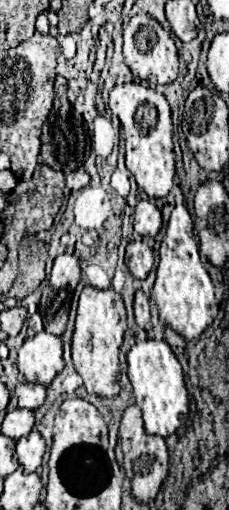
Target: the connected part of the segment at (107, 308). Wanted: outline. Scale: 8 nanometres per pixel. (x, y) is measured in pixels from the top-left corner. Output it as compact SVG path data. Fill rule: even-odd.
M84 287L80 293L80 303L76 311L76 327L72 335L72 361L76 373L84 379L84 387L88 393L100 397L116 397L118 375L120 375L120 345L126 331L126 311L122 297L114 289L94 289Z

